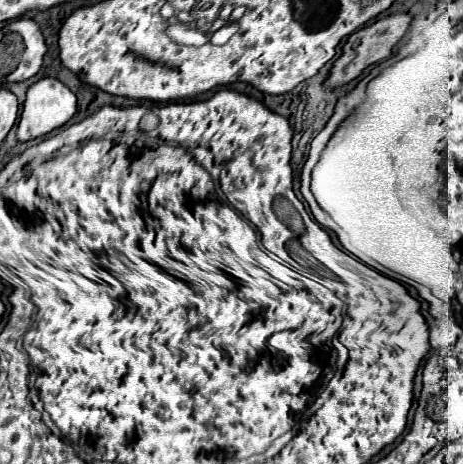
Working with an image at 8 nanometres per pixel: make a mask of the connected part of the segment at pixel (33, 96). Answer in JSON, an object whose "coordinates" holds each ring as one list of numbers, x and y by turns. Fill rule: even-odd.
{"coordinates":[[45,77,45,79,37,81,35,85,31,85,29,91,27,91,27,101,25,101,23,111,21,111,21,119,19,119,19,127,17,127,17,137,19,137,21,143,45,137,47,133,67,125,67,121,75,113,77,113,77,97,75,97,75,93,71,93,71,89,65,87,59,79]]}

